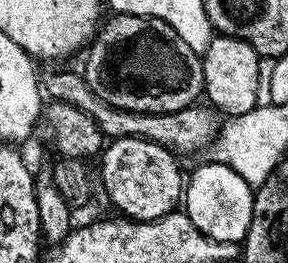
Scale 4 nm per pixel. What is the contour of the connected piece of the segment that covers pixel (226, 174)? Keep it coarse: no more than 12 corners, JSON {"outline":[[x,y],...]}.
{"outline":[[227,164],[195,170],[184,210],[208,238],[241,245],[255,189]]}

